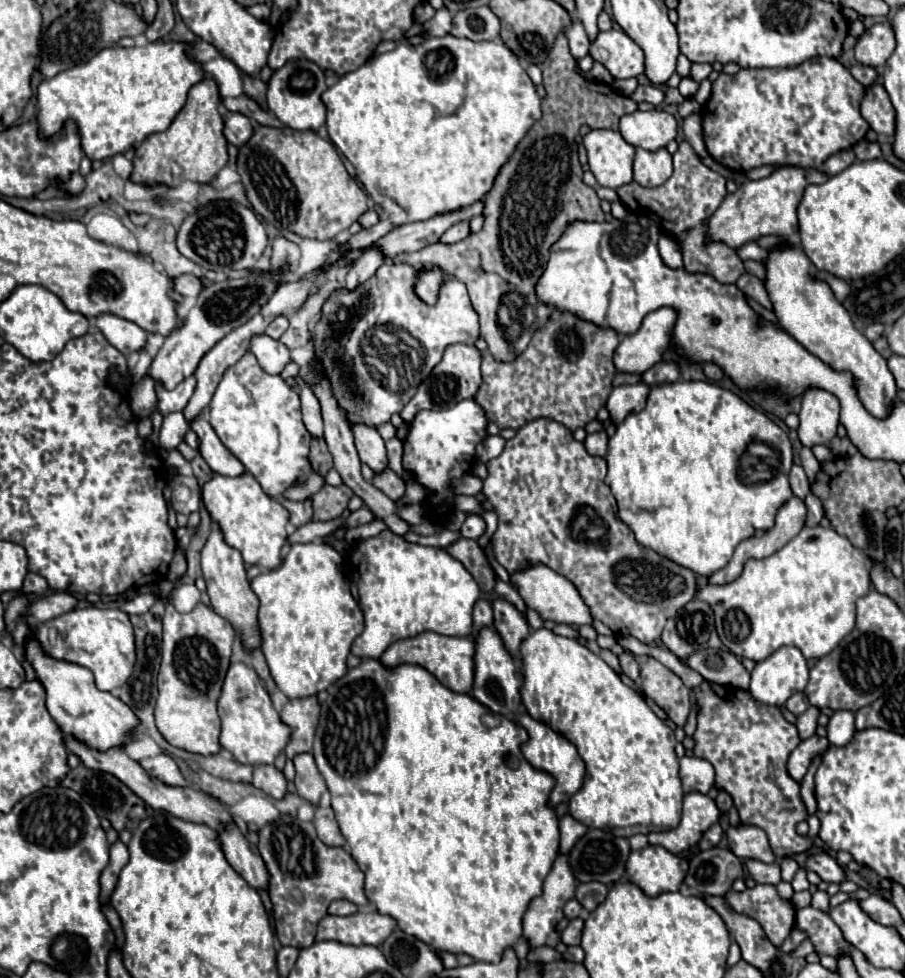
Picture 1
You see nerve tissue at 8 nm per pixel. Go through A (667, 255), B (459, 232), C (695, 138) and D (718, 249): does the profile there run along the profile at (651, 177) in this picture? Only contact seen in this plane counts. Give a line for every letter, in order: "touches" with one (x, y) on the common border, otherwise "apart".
A: apart
B: apart
C: apart
D: touches (662, 183)

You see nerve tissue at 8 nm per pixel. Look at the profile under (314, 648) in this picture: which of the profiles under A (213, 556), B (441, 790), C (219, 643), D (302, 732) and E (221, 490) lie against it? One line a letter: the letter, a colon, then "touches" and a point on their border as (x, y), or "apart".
A: touches (257, 612)
B: touches (337, 679)
C: apart
D: touches (300, 697)
E: touches (276, 567)

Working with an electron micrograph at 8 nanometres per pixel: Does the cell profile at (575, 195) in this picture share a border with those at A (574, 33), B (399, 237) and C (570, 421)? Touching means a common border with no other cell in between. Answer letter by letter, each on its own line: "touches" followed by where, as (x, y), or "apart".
A: touches (568, 46)
B: touches (419, 249)
C: touches (519, 354)

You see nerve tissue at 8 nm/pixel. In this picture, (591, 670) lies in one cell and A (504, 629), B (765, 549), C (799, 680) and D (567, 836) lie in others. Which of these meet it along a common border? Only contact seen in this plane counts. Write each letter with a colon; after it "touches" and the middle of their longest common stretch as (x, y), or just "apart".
A: touches (521, 642)
B: apart
C: apart
D: touches (577, 820)

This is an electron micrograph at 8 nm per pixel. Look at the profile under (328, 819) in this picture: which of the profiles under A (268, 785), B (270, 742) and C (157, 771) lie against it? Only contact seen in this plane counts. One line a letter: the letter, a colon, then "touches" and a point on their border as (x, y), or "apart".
A: apart
B: apart
C: apart

